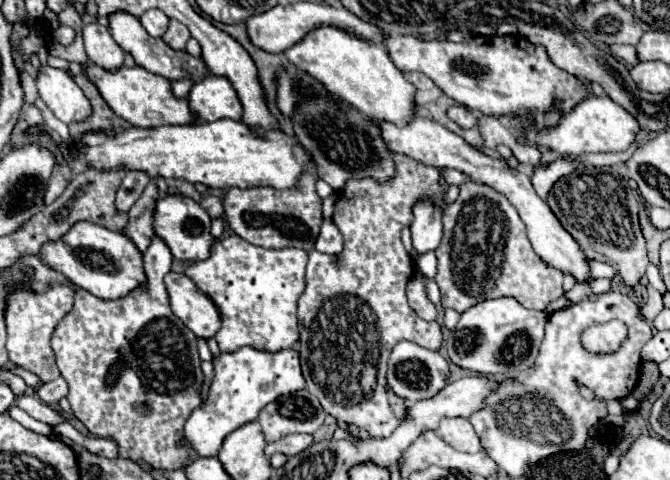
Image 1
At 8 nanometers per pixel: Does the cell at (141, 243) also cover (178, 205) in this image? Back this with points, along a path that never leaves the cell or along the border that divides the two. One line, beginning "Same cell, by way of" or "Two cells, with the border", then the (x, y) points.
Two cells, with the border (155, 235), (154, 229), (152, 228), (154, 206), (156, 200), (158, 200), (158, 198), (161, 195)

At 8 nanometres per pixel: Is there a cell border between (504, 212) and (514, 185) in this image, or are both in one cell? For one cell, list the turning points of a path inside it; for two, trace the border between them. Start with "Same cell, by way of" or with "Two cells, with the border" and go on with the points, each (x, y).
Two cells, with the border (474, 181), (486, 184), (486, 186), (490, 186), (490, 188), (508, 198), (510, 204), (516, 208), (522, 222), (526, 225), (527, 235), (531, 242)

